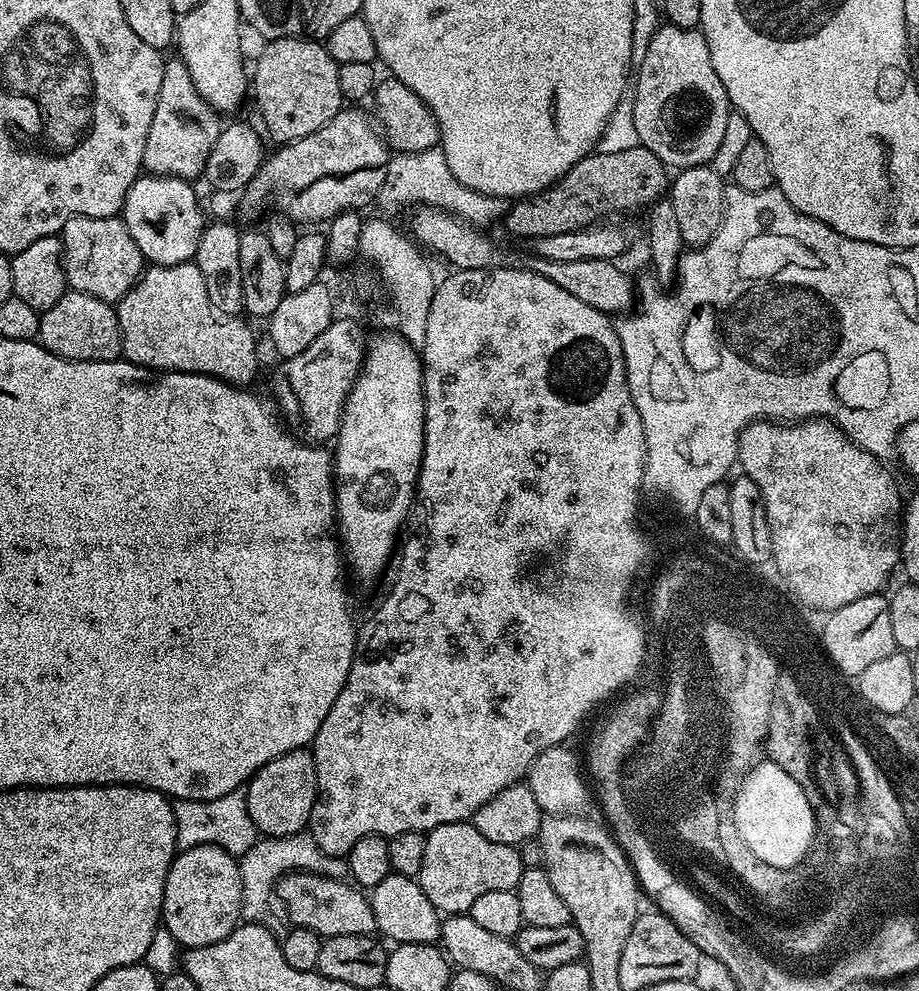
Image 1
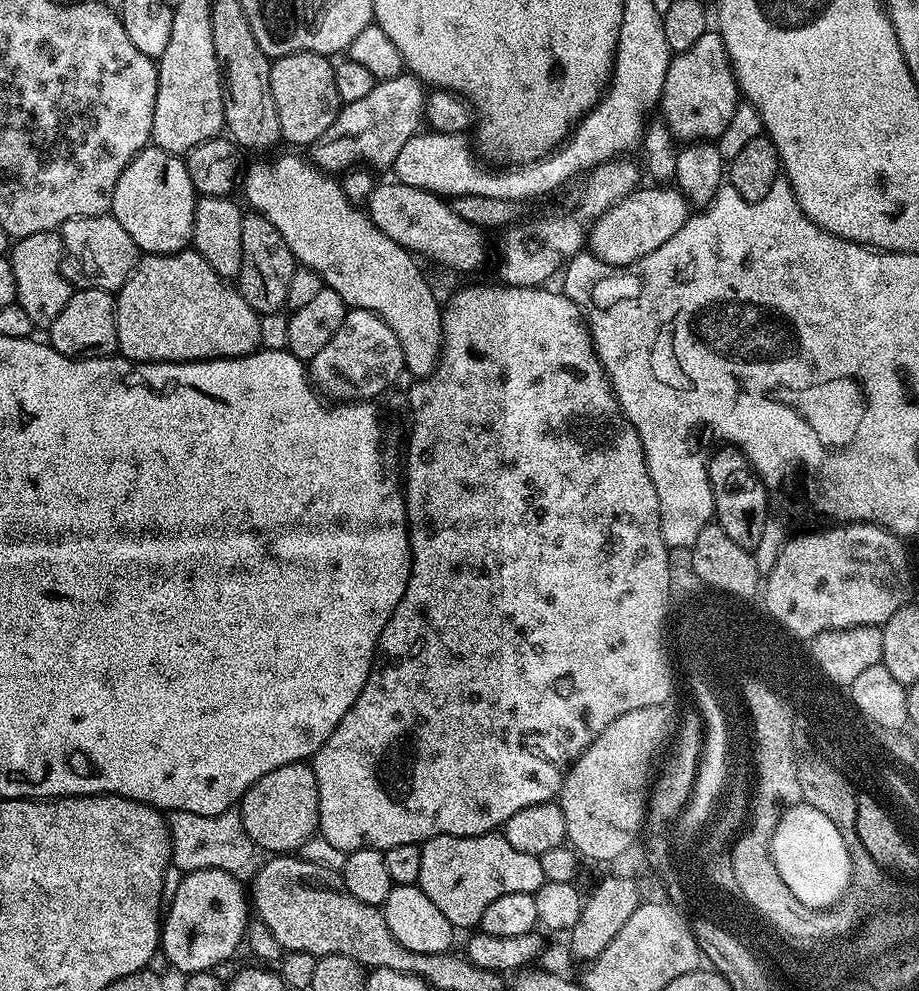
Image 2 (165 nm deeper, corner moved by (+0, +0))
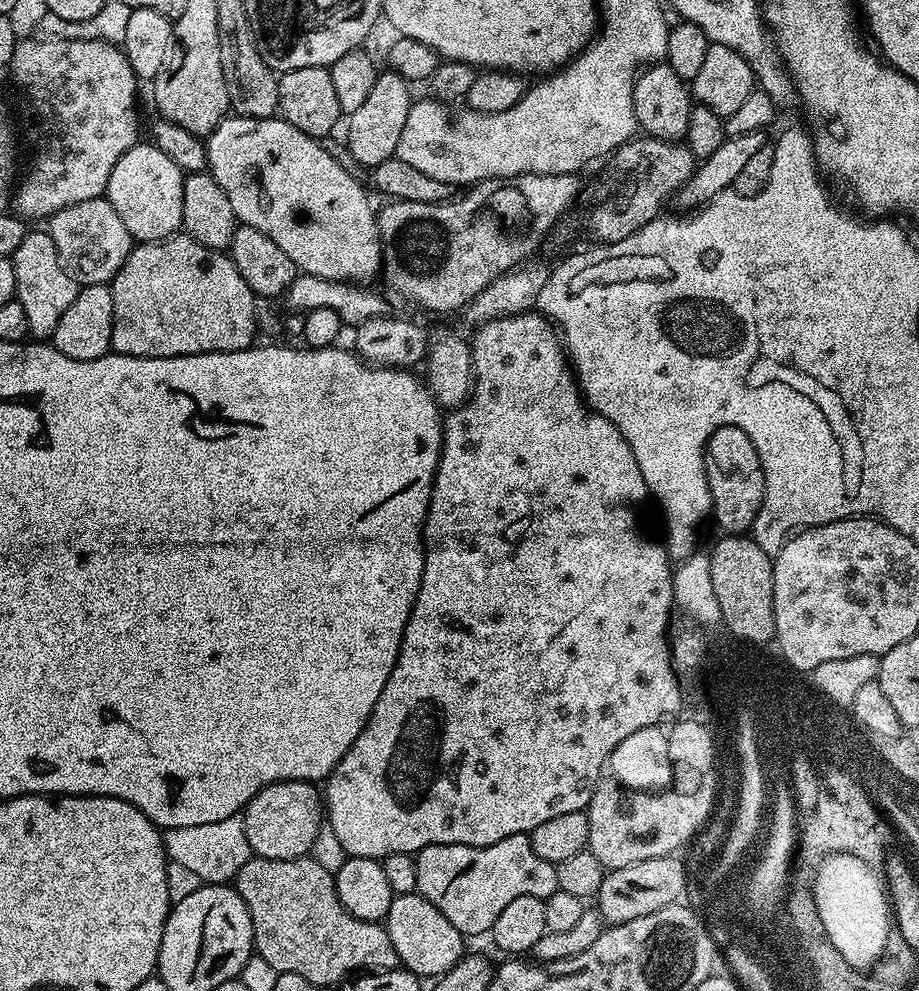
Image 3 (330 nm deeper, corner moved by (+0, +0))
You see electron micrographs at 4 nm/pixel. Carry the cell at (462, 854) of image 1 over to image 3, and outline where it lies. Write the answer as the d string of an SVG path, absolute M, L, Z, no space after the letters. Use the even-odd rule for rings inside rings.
M514 834L510 838L502 838L502 842L494 842L490 846L466 846L465 844L431 844L415 853L418 866L418 886L416 892L430 901L442 915L458 930L461 936L471 938L491 933L494 922L498 922L498 914L514 902L514 898L533 896L539 900L546 899L558 891L558 874L556 865L546 862L546 858L538 858L534 854L531 835Z

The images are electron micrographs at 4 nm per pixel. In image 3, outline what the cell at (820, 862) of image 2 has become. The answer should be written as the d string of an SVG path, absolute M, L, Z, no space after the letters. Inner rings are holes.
M850 853L829 855L819 861L811 881L818 890L818 914L824 918L826 928L830 930L836 946L846 954L846 958L854 964L868 964L878 950L883 950L892 927L892 911L890 902L882 902L878 886L881 877L872 873L873 865Z

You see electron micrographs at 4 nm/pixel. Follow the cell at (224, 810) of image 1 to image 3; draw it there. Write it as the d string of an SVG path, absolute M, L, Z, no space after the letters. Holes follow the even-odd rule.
M243 815L222 818L222 822L206 822L206 826L178 826L165 828L164 854L169 860L187 866L205 884L228 884L235 881L238 870L246 866L254 853L246 838Z

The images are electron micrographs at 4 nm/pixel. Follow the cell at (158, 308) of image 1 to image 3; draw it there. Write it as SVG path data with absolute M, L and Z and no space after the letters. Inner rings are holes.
M186 234L168 236L165 240L146 240L137 243L132 253L122 262L116 275L110 281L112 297L114 298L114 330L112 331L111 351L118 356L145 356L146 358L174 358L175 356L197 356L211 352L241 352L253 347L255 336L258 336L256 324L256 308L258 297L246 286L246 278L238 274L238 266L234 266L231 255L227 251L207 248Z

